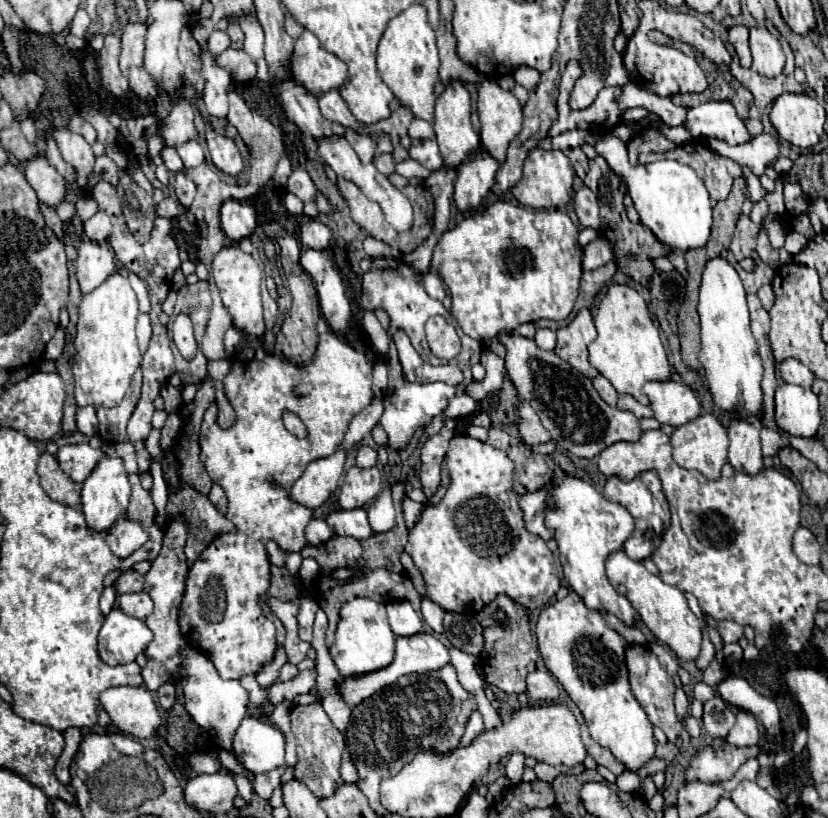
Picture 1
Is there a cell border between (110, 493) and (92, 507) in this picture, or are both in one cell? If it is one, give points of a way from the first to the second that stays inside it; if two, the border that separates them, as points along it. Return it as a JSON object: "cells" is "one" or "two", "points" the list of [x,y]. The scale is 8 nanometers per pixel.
{"cells":"one","points":[[100,499]]}

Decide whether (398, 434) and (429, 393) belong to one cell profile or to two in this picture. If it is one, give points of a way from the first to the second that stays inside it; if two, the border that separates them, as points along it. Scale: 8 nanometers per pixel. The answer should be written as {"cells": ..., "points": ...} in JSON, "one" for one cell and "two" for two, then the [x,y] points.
{"cells":"one","points":[[414,408]]}

